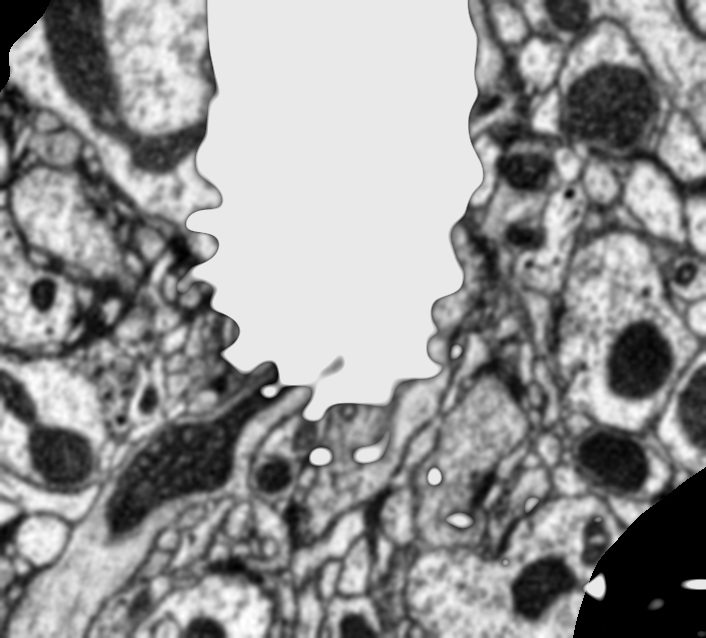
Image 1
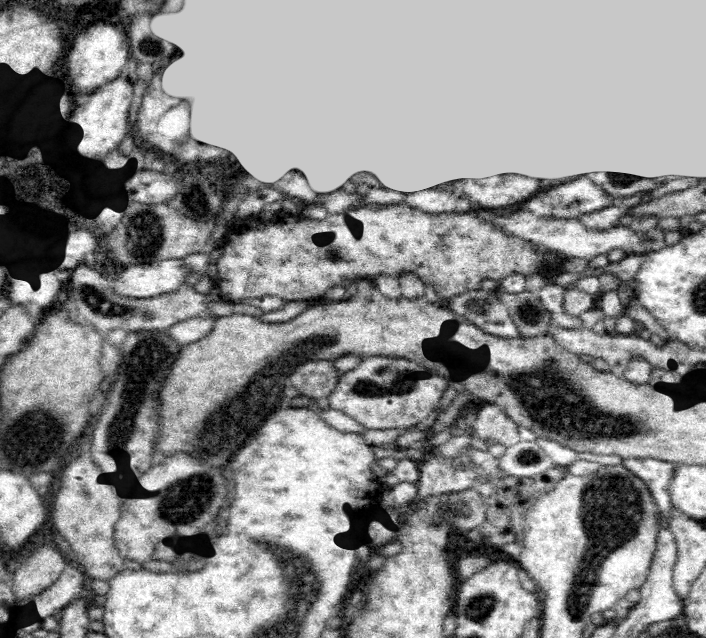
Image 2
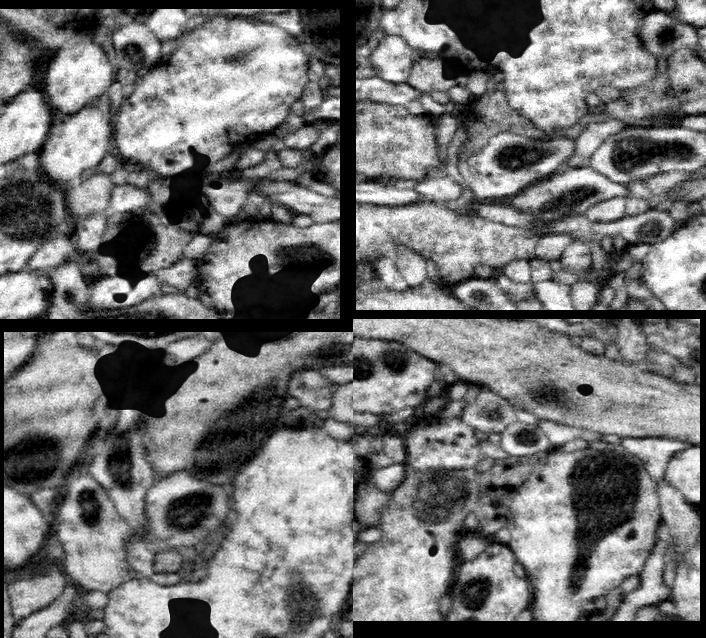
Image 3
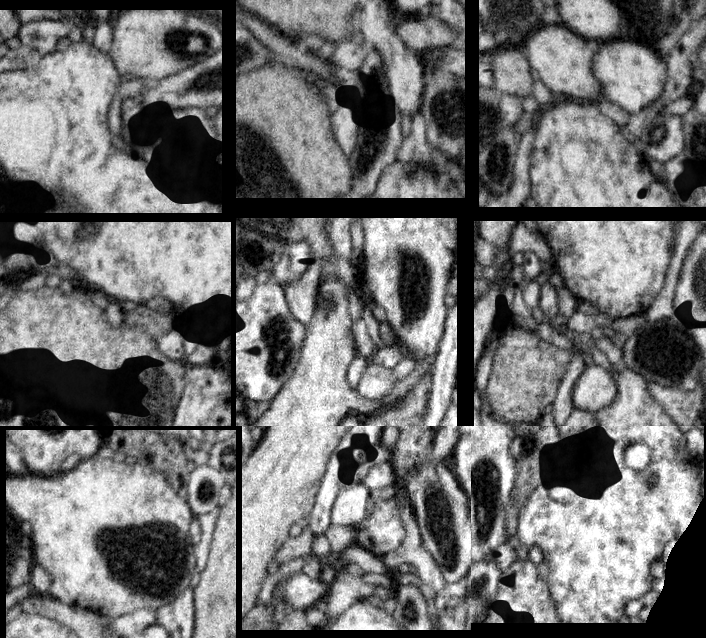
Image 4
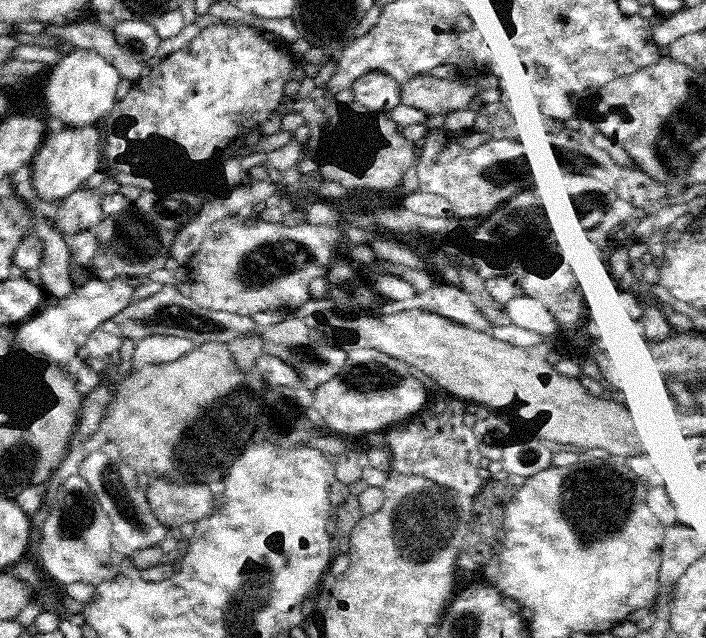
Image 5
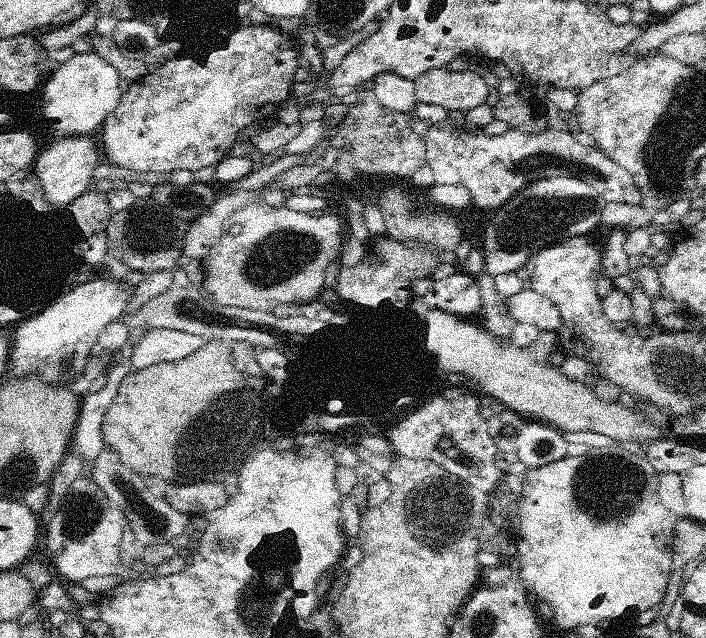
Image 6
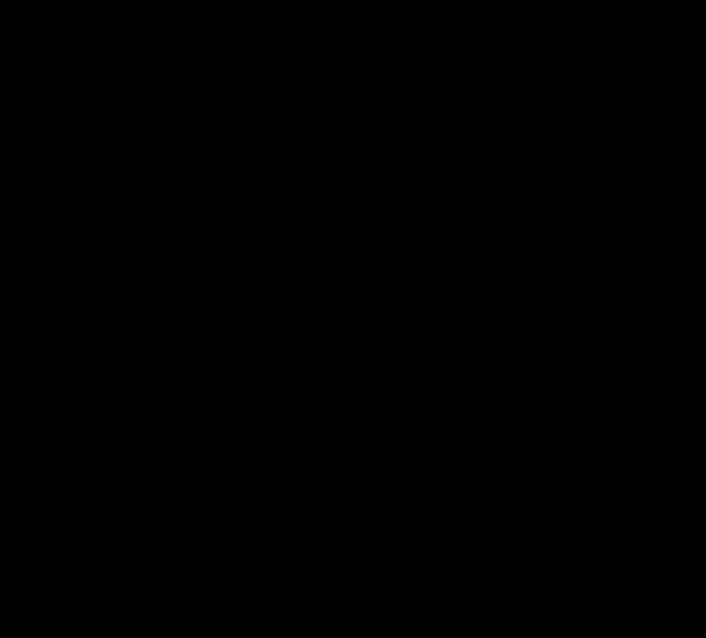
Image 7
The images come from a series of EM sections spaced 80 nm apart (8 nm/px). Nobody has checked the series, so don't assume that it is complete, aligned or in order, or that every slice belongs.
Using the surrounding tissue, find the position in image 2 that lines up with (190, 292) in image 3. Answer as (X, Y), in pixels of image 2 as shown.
(203, 284)

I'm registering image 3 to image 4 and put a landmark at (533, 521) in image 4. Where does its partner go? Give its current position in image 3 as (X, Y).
(551, 104)

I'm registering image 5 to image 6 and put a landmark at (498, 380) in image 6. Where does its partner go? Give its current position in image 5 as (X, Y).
(489, 385)

